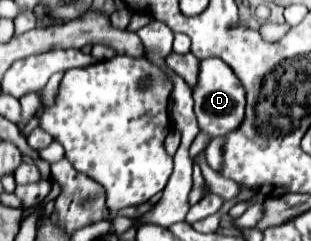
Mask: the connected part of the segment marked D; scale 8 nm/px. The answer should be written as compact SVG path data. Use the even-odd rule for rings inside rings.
M204 59L200 61L200 75L198 85L194 87L194 113L198 117L200 131L210 133L212 137L228 135L230 129L238 129L244 121L244 105L246 95L240 79L222 59Z

